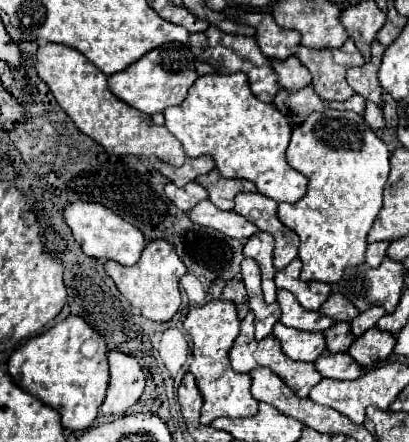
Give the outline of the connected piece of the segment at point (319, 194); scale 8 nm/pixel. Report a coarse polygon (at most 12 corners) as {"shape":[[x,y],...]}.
{"shape":[[311,113],[287,163],[309,177],[279,221],[301,281],[365,261],[389,149],[359,113]]}

